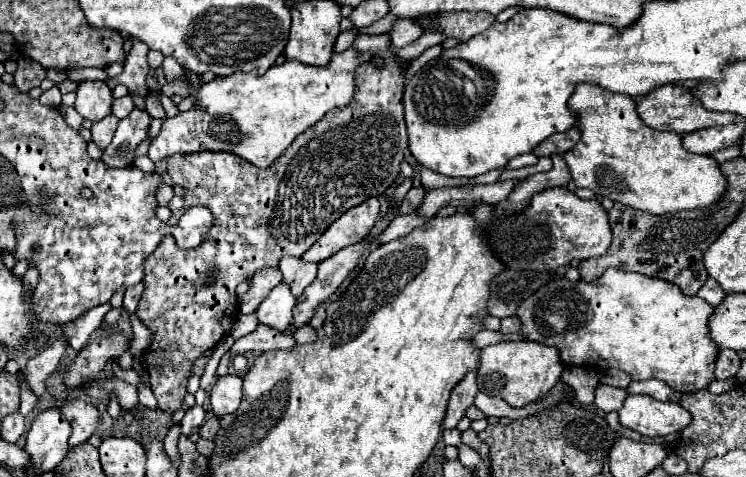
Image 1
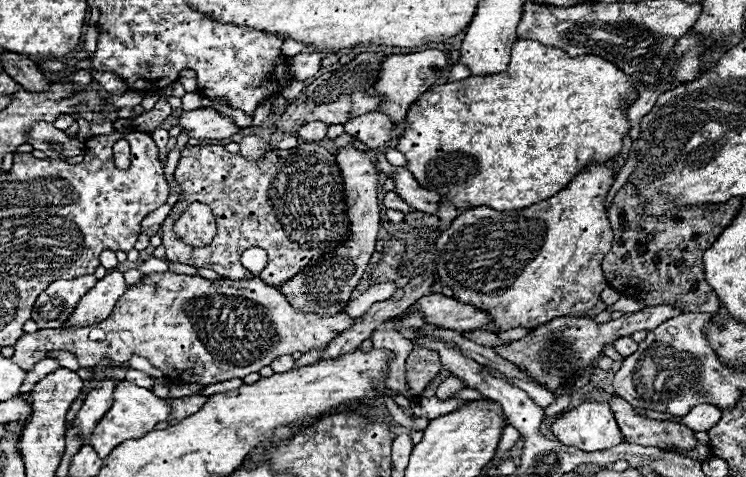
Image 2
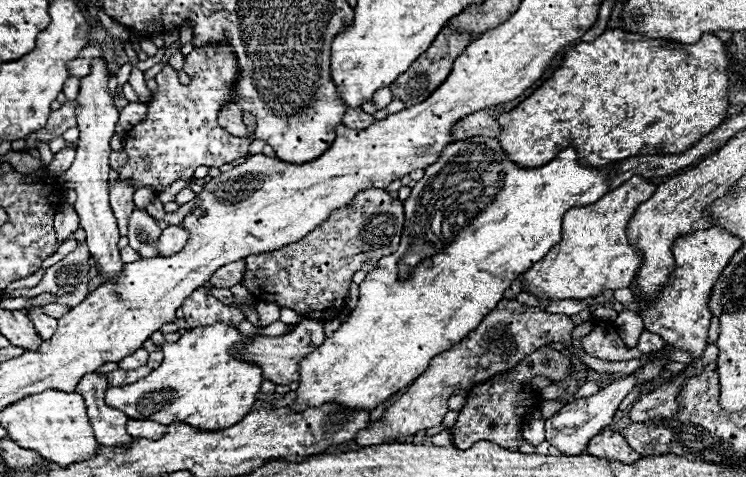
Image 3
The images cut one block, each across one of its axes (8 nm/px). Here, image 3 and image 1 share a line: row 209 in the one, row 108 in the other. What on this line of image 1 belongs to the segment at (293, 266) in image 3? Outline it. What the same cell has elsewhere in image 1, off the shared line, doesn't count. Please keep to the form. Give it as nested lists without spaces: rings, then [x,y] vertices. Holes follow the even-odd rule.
[[[394,60],[384,62],[384,70],[376,70],[366,62],[356,72],[356,98],[346,110],[328,112],[312,130],[306,130],[292,142],[284,156],[280,156],[272,168],[256,170],[250,162],[236,158],[234,154],[174,154],[168,158],[168,174],[174,184],[182,184],[186,194],[186,206],[204,206],[212,212],[214,224],[206,240],[194,250],[182,250],[172,236],[164,236],[154,254],[144,260],[144,292],[136,308],[140,322],[152,332],[152,342],[144,352],[144,366],[150,376],[152,392],[158,400],[158,408],[174,414],[180,410],[188,392],[188,376],[194,362],[214,348],[224,336],[230,334],[238,320],[238,296],[236,286],[250,280],[266,266],[278,266],[284,256],[302,256],[346,210],[360,202],[380,196],[398,176],[400,162],[408,150],[408,136],[402,112],[404,76]]]

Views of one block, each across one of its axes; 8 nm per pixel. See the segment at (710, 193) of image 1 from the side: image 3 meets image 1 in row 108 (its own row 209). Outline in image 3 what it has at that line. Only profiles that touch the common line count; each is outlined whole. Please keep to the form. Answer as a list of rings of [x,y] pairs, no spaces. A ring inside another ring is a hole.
[[[634,176],[620,188],[610,190],[600,200],[588,206],[570,208],[564,214],[562,240],[524,276],[522,286],[536,298],[562,300],[594,298],[606,290],[628,288],[640,268],[640,252],[628,242],[626,226],[636,208],[656,192],[656,184]]]

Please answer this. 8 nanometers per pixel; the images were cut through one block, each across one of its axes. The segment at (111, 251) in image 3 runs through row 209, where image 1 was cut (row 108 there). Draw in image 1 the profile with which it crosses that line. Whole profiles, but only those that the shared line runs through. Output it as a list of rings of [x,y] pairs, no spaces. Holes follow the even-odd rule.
[[[86,80],[78,84],[74,108],[82,118],[100,122],[110,114],[110,106],[112,106],[112,90],[106,82]]]

